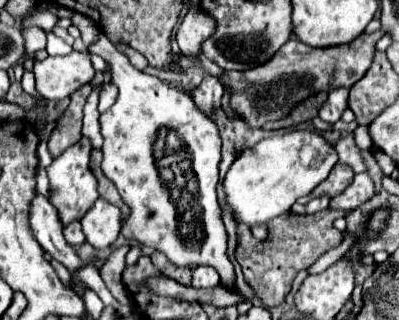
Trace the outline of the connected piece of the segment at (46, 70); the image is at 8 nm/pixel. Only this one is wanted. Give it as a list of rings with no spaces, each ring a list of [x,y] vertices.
[[[72,51],[66,57],[46,57],[34,63],[36,91],[50,101],[70,97],[78,87],[94,77],[94,67],[86,53]]]

